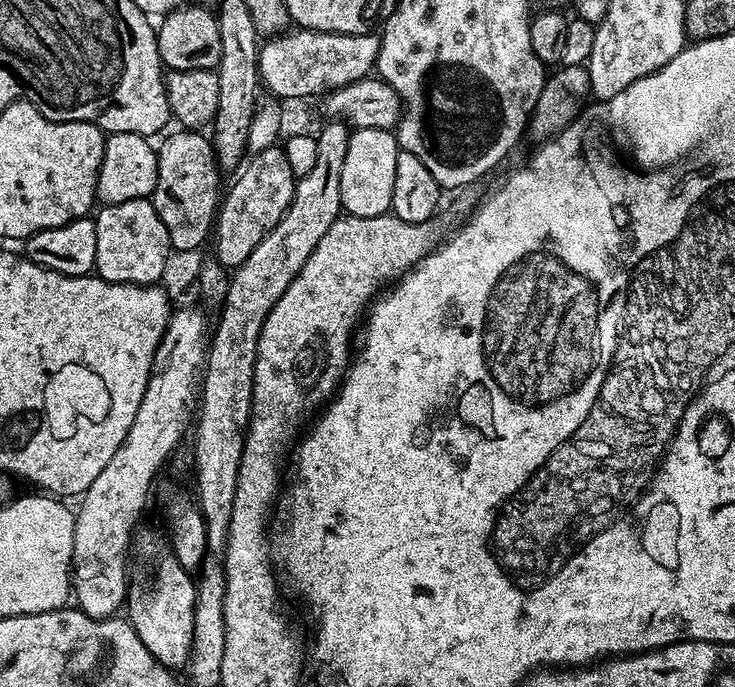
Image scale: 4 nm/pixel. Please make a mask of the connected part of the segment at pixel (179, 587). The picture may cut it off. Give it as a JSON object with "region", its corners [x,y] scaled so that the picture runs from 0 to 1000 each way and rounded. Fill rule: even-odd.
{"region":[[[201,774],[188,780],[190,803],[207,821],[190,821],[178,828],[171,869],[171,900],[182,911],[188,929],[210,952],[220,969],[245,975],[254,968],[264,929],[264,882],[267,881],[267,844],[235,809],[223,801],[212,809],[212,792]]]}

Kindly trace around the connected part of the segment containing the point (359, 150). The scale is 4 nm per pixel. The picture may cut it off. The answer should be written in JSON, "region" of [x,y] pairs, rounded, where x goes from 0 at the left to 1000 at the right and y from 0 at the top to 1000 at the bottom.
{"region":[[[486,186],[475,197],[463,284],[463,301],[472,313],[509,317],[524,313],[532,304],[536,252],[541,247],[541,224],[546,218],[537,191],[527,186]]]}

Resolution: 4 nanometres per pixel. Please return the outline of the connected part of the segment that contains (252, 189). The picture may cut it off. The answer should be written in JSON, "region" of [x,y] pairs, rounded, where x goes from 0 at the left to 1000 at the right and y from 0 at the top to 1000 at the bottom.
{"region":[[[385,214],[363,215],[347,223],[341,231],[325,246],[327,258],[317,265],[316,275],[312,279],[309,275],[303,281],[291,322],[291,349],[294,344],[291,378],[306,393],[318,393],[329,387],[335,376],[340,376],[346,358],[351,358],[351,352],[356,352],[356,346],[362,346],[362,341],[367,341],[367,335],[378,329],[384,311],[389,311],[400,288],[405,259],[395,247],[395,239],[389,236]]]}

